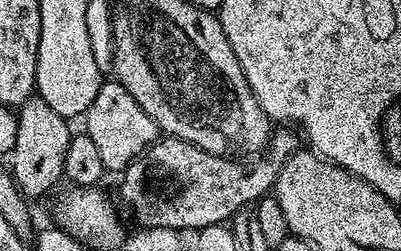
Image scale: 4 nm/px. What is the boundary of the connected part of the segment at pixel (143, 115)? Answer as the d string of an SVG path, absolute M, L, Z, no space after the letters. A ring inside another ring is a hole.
M115 81L101 82L97 97L90 105L87 114L83 116L82 123L85 123L86 133L90 141L94 141L98 153L102 157L102 165L105 172L123 173L136 158L147 151L158 139L158 128L156 122L126 93L122 84Z

